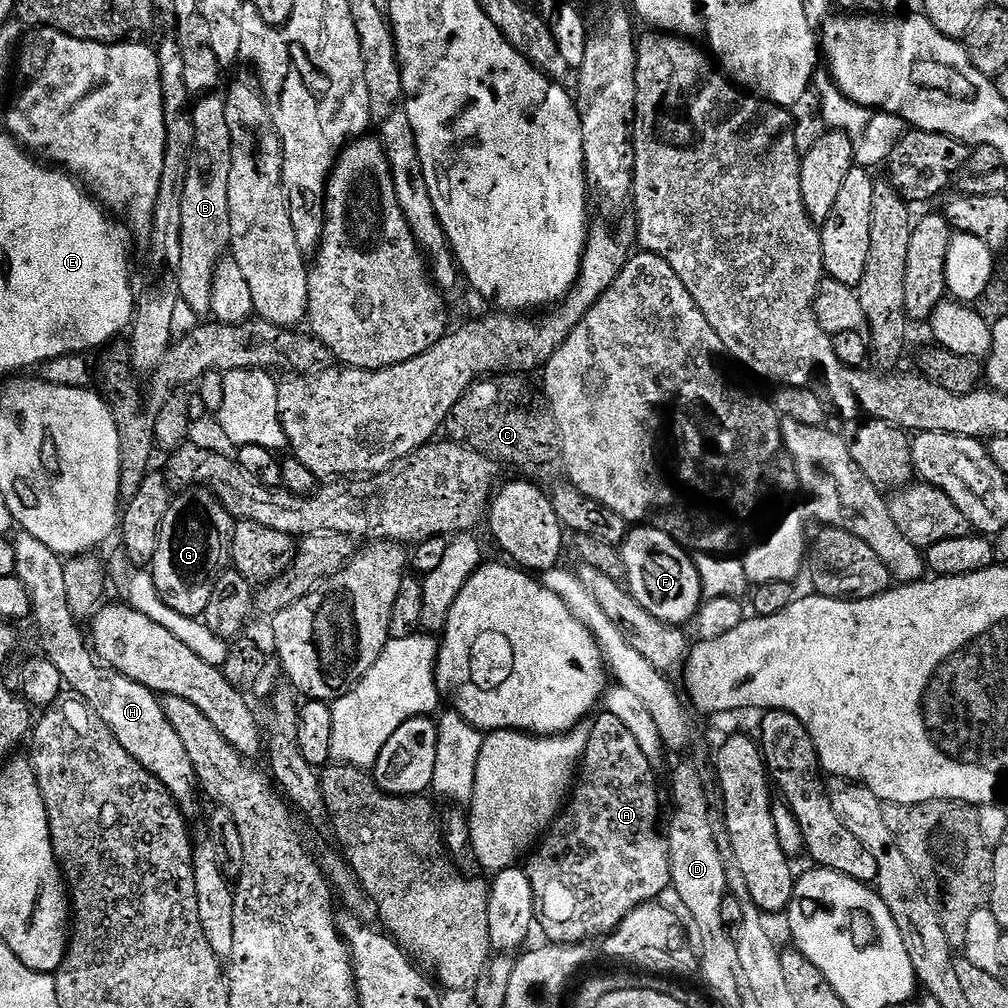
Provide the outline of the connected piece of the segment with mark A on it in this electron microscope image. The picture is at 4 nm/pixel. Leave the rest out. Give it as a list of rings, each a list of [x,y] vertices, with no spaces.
[[[601,711],[601,716],[596,721],[591,721],[588,730],[588,741],[586,742],[586,750],[584,758],[580,761],[578,769],[578,779],[575,781],[574,787],[571,789],[570,795],[560,813],[552,822],[552,827],[544,833],[542,839],[535,845],[534,851],[531,853],[532,861],[526,864],[526,871],[530,878],[530,886],[534,890],[534,920],[545,932],[549,941],[558,944],[571,944],[573,942],[587,941],[587,936],[597,936],[603,938],[619,924],[622,918],[626,918],[626,914],[630,914],[640,904],[647,904],[655,901],[665,891],[669,891],[672,883],[672,875],[670,874],[670,858],[668,857],[668,841],[656,829],[656,807],[660,804],[660,796],[656,793],[656,772],[653,761],[646,758],[642,754],[641,747],[638,746],[637,739],[634,734],[626,730],[626,725],[621,719],[616,718],[614,714],[608,711]]]

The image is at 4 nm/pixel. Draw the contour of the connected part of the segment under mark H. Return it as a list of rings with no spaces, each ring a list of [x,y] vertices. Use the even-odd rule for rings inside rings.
[[[22,532],[19,537],[13,539],[13,546],[16,554],[16,566],[14,573],[24,586],[26,586],[29,600],[29,609],[32,620],[36,622],[39,632],[42,634],[41,651],[45,659],[52,661],[57,666],[58,672],[62,674],[65,685],[79,698],[84,699],[91,709],[110,727],[118,742],[125,747],[130,754],[146,771],[154,774],[158,782],[172,795],[174,801],[184,813],[185,817],[192,818],[196,812],[196,792],[198,793],[198,781],[193,763],[190,762],[189,754],[186,753],[186,746],[174,731],[174,726],[166,719],[165,711],[160,704],[161,699],[155,692],[133,679],[126,678],[115,668],[109,667],[96,656],[95,651],[88,645],[84,631],[78,628],[78,622],[69,609],[66,599],[66,576],[63,559],[48,546],[39,542],[33,535]]]

